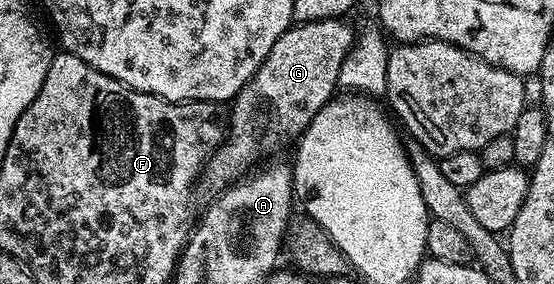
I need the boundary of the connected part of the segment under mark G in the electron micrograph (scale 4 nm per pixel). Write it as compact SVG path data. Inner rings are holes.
M329 17L323 21L294 23L284 31L284 35L280 35L280 39L276 39L276 43L272 43L272 51L268 51L256 75L252 75L252 79L235 95L232 102L234 110L228 113L228 136L204 166L204 185L206 181L211 194L217 195L227 185L233 185L247 176L259 164L258 156L261 155L262 149L266 153L274 153L290 140L291 144L310 126L312 119L316 119L318 112L332 100L338 89L340 67L344 67L344 59L354 45L356 36L356 29L348 22L346 19Z

